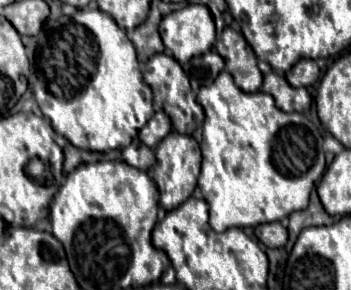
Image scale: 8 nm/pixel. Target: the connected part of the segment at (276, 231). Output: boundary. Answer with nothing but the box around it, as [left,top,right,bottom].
[256,222,288,248]

